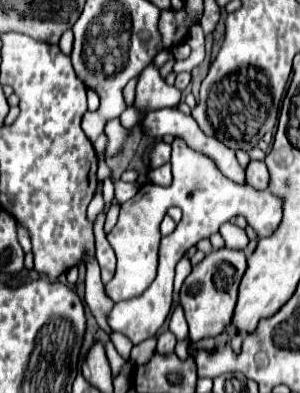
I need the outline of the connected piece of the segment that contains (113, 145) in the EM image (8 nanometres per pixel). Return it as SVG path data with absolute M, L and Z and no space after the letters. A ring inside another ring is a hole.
M119 118L109 121L105 126L104 132L108 137L108 144L102 157L99 156L100 161L114 157L121 152L129 134L129 131L122 127Z

